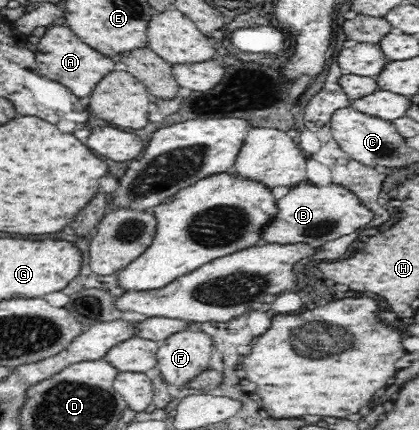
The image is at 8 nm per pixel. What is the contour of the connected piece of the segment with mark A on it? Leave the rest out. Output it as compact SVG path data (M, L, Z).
M67 25L46 26L45 33L36 40L36 46L34 54L38 72L64 85L79 98L90 96L101 79L119 67L115 58L91 48Z

